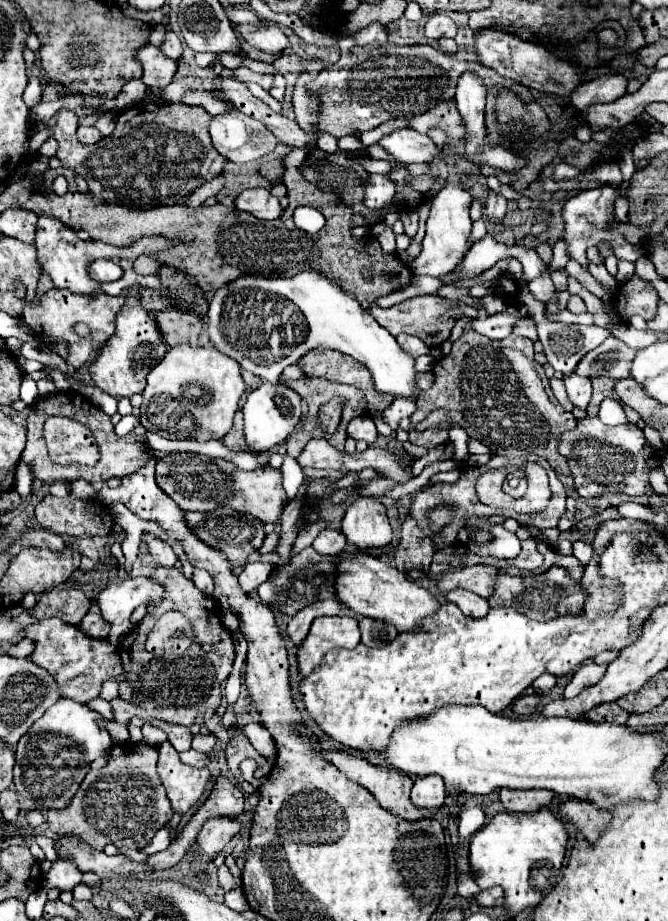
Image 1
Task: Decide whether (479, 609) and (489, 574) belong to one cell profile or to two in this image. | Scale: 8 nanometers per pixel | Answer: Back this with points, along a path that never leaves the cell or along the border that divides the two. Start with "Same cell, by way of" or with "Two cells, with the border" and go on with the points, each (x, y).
Two cells, with the border (443, 596), (454, 589), (460, 588), (487, 598)

